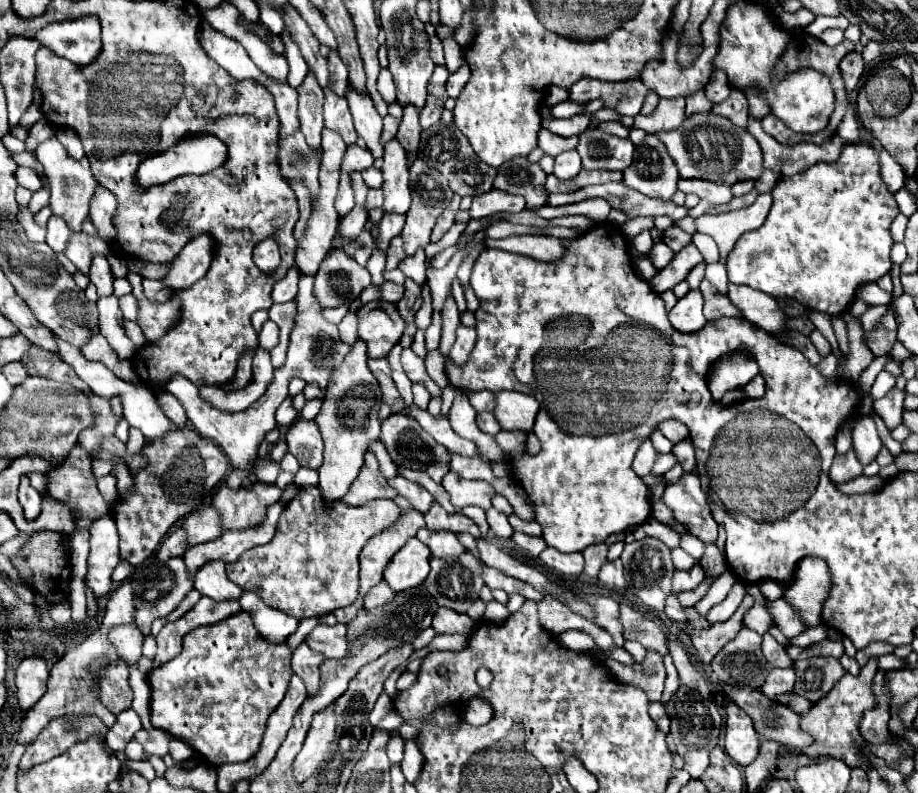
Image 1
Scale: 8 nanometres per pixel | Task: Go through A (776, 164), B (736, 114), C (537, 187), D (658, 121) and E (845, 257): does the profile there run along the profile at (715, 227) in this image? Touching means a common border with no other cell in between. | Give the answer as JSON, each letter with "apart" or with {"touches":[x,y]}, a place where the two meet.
{"A":"apart","B":"apart","C":"apart","D":"apart","E":{"touches":[751,230]}}

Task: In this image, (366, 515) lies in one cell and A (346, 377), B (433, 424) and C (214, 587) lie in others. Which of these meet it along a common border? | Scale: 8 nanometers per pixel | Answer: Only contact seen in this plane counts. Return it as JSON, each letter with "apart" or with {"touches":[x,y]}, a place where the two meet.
{"A":{"touches":[323,497]},"B":"apart","C":{"touches":[231,579]}}

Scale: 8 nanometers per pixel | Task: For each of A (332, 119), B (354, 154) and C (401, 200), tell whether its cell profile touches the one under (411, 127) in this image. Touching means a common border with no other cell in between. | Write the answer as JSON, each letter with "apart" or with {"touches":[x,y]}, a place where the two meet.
{"A":"apart","B":"apart","C":{"touches":[404,149]}}

